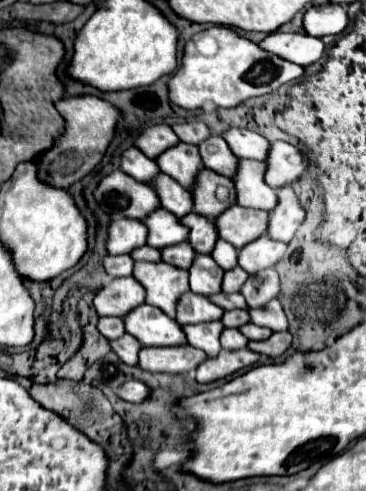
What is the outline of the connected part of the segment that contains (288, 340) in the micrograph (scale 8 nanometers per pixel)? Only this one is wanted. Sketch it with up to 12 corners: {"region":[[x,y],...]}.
{"region":[[290,331],[272,333],[266,341],[248,347],[272,359],[282,357],[292,345]]}

